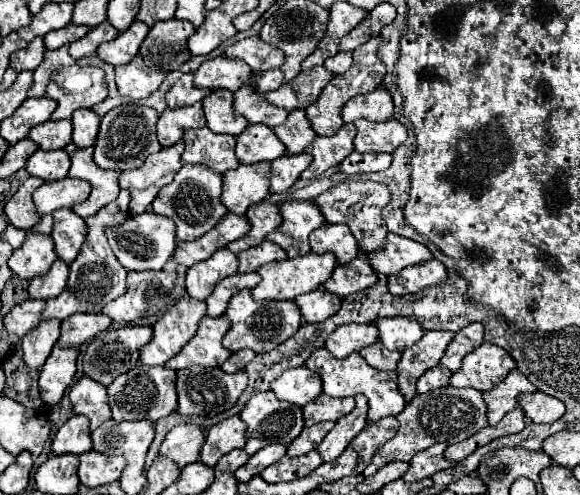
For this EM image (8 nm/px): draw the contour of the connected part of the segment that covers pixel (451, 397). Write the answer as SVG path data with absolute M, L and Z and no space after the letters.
M453 386L429 390L425 394L417 394L405 406L405 410L397 416L397 420L399 420L397 434L377 450L377 454L373 456L369 466L363 470L363 476L373 476L379 468L383 468L385 464L389 464L393 460L409 462L417 452L427 450L433 444L463 442L465 438L469 438L471 434L475 434L487 426L483 394L475 388L453 388Z

